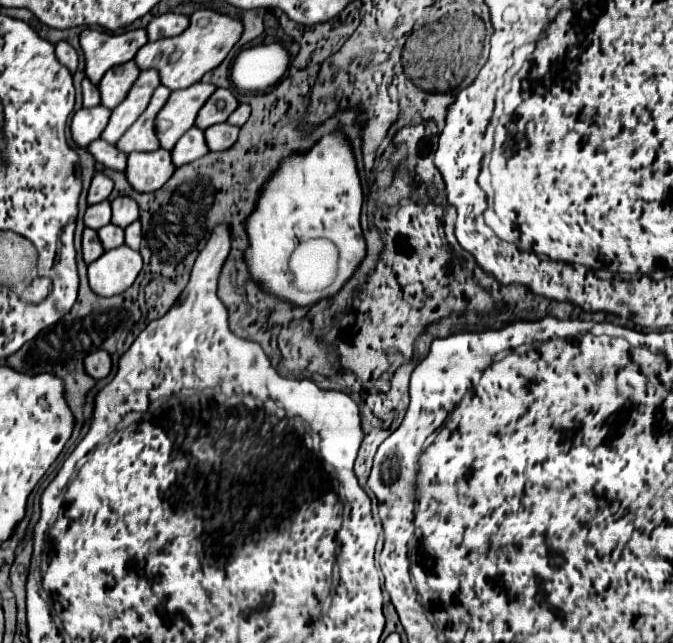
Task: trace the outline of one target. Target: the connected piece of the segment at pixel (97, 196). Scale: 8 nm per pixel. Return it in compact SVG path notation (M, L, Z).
M100 172L94 174L86 202L88 202L88 204L98 204L98 202L106 200L108 194L112 192L112 186L114 186L114 184L112 184L112 180L110 180L108 176L104 176L104 174L100 174Z

